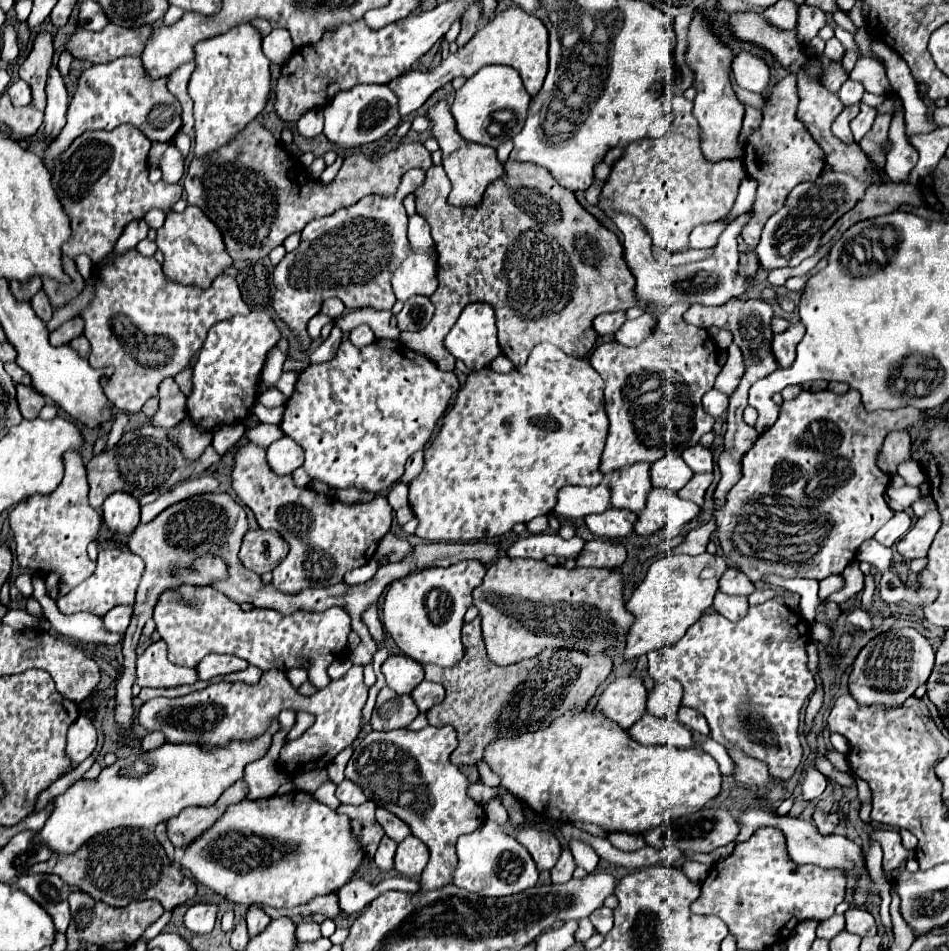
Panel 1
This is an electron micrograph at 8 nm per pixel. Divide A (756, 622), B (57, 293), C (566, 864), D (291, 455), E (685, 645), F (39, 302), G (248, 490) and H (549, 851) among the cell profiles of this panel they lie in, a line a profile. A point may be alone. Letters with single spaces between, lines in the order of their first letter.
A E
B
C
D
F
G
H

